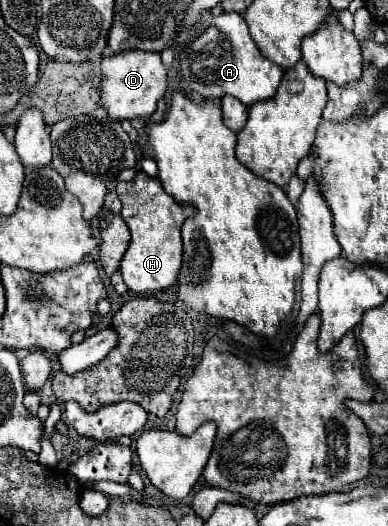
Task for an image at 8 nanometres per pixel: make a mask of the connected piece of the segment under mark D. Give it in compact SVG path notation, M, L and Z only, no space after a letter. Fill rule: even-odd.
M128 50L122 54L102 58L102 80L100 80L100 100L98 106L118 122L132 118L146 118L154 114L156 102L166 94L166 68L158 52Z

